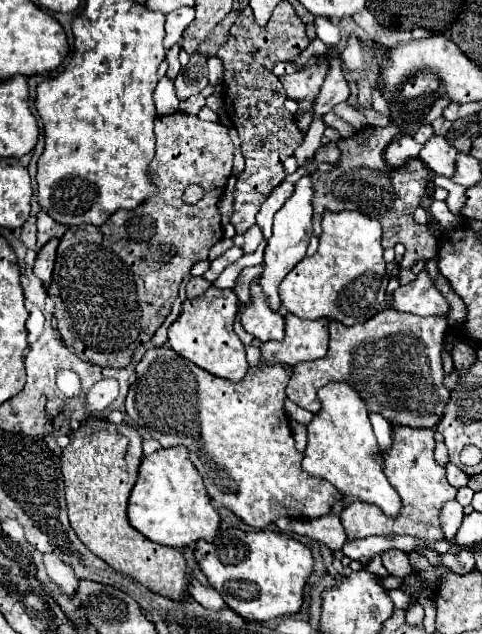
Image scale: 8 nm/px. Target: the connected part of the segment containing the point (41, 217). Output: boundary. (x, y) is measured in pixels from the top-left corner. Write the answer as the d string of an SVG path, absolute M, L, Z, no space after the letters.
M46 211L38 213L38 249L48 243L52 237L62 237L68 231L68 225L56 223Z

